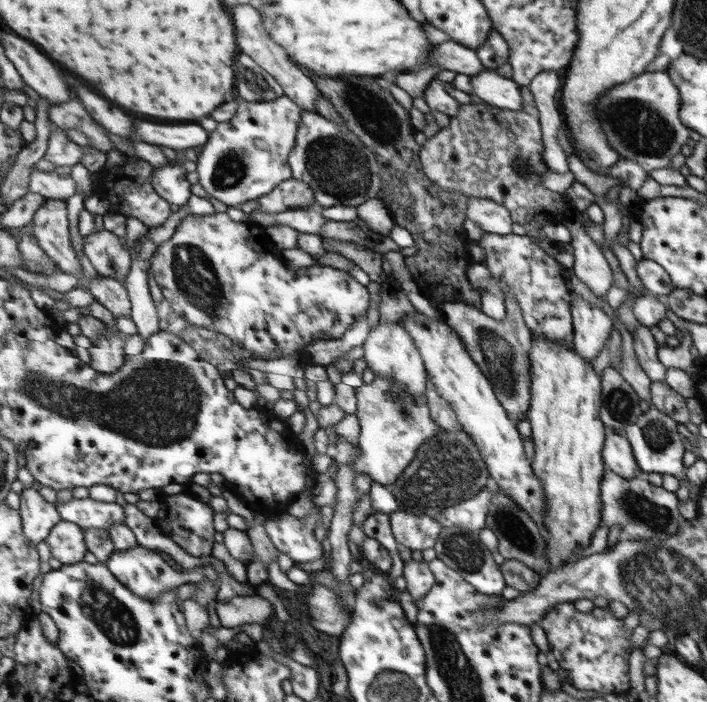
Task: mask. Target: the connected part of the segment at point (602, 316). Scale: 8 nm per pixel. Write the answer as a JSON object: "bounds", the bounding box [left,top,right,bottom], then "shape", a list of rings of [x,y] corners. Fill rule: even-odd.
{"bounds":[572,294,613,360],"shape":[[[572,294],[573,347],[584,359],[593,360],[611,338],[613,321],[602,309]]]}

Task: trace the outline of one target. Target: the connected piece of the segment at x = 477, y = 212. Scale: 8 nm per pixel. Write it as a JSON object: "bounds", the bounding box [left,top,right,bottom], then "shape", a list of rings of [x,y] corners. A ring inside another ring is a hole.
{"bounds":[466,197,513,234],"shape":[[[470,197],[468,208],[466,208],[466,218],[476,223],[478,228],[486,233],[510,234],[512,233],[513,221],[510,212],[486,198]]]}

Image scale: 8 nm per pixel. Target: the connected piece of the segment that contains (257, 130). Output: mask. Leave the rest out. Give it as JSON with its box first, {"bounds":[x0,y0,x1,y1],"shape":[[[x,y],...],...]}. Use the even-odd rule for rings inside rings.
{"bounds":[197,95,303,208],"shape":[[[282,95],[262,102],[246,102],[230,122],[218,124],[199,156],[197,172],[206,193],[236,208],[272,192],[283,180],[292,178],[287,158],[295,145],[303,112],[294,99]]]}

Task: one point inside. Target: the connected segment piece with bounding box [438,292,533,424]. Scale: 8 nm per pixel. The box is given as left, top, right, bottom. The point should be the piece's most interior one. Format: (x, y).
(501, 348)

